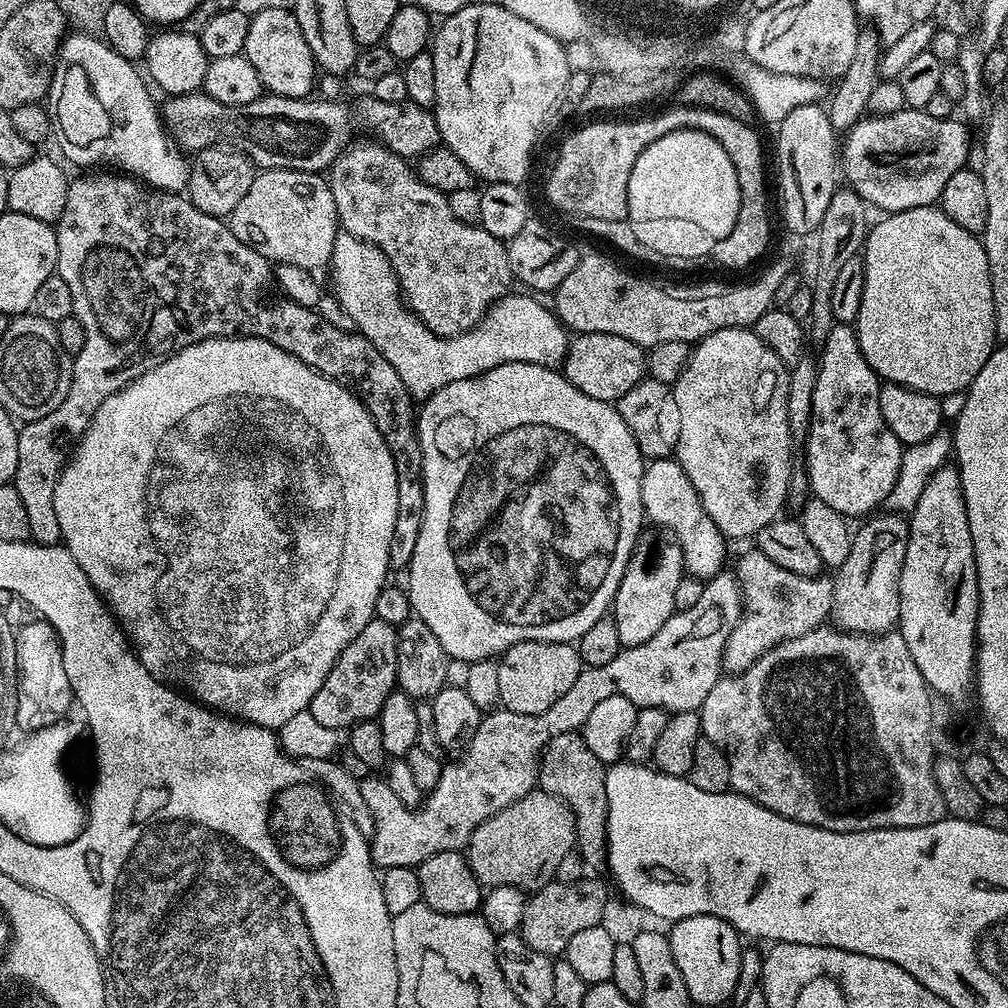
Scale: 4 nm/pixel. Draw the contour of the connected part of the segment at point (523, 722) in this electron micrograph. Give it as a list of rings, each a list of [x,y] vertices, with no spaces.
[[[722,570],[717,576],[705,583],[702,598],[694,602],[692,608],[677,610],[671,618],[646,642],[633,648],[621,647],[620,652],[606,666],[585,667],[578,674],[578,682],[550,706],[542,714],[514,714],[503,710],[492,710],[481,719],[478,730],[474,734],[471,744],[459,753],[460,760],[453,764],[445,763],[440,770],[438,782],[432,791],[424,797],[423,804],[418,808],[407,808],[398,802],[394,790],[390,790],[387,779],[369,774],[364,780],[359,781],[360,800],[368,807],[376,829],[370,832],[370,851],[372,862],[377,869],[385,870],[390,867],[416,868],[426,858],[443,852],[460,852],[468,843],[482,822],[486,822],[494,814],[510,806],[515,800],[520,800],[537,787],[540,775],[540,756],[544,748],[558,734],[566,734],[583,729],[586,718],[605,698],[630,698],[637,710],[641,708],[661,708],[668,713],[695,712],[706,702],[706,694],[714,690],[720,681],[722,665],[724,662],[724,647],[734,630],[734,626],[742,615],[742,597],[740,595],[740,582],[731,571]]]

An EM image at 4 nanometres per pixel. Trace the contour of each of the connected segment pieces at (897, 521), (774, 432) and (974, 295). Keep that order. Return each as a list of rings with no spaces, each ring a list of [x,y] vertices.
[[[900,514],[880,515],[873,515],[871,519],[864,522],[869,524],[855,529],[850,554],[846,557],[846,562],[842,562],[842,566],[834,572],[830,620],[842,632],[860,632],[863,636],[879,636],[882,632],[893,631],[900,623],[900,579],[902,562],[906,558],[908,521]]]
[[[723,328],[706,338],[702,338],[689,351],[688,361],[684,363],[684,369],[680,372],[675,384],[671,385],[670,396],[672,392],[672,400],[676,403],[676,412],[680,415],[680,429],[676,432],[674,458],[680,463],[682,470],[686,470],[686,478],[690,478],[694,490],[698,490],[698,498],[702,502],[706,514],[710,514],[714,526],[718,526],[720,533],[729,541],[744,540],[747,536],[748,539],[755,538],[758,530],[762,530],[762,526],[766,526],[771,520],[777,519],[783,513],[780,511],[784,508],[784,502],[786,504],[789,499],[788,487],[792,484],[792,473],[794,471],[794,465],[792,465],[794,437],[790,434],[788,415],[786,414],[788,373],[789,369],[785,368],[784,363],[776,357],[774,350],[766,347],[757,338],[752,328]]]
[[[927,204],[910,210],[893,212],[885,215],[871,225],[868,237],[864,239],[862,259],[864,262],[864,285],[862,286],[862,306],[858,306],[858,314],[854,321],[858,346],[862,346],[862,354],[868,365],[876,371],[881,381],[890,384],[901,384],[910,390],[925,392],[931,396],[947,398],[955,392],[963,393],[974,382],[978,370],[986,366],[990,354],[998,347],[996,335],[994,293],[991,290],[990,266],[987,265],[986,250],[983,248],[981,237],[970,230],[962,230],[954,218],[950,218],[939,206]]]

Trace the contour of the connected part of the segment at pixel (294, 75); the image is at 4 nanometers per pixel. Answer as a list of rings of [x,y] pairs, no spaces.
[[[291,7],[264,8],[261,12],[252,12],[246,30],[246,40],[242,53],[258,70],[261,89],[273,96],[285,96],[295,100],[303,100],[313,95],[318,84],[318,69],[314,54],[310,54],[310,46],[306,46],[306,38],[302,38],[302,26],[298,26],[298,18]]]

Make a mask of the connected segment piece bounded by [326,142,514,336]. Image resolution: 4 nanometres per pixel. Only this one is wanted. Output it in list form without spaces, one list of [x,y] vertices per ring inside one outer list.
[[[379,142],[356,143],[349,143],[326,172],[328,189],[334,194],[339,227],[386,254],[400,283],[404,303],[431,332],[439,336],[457,336],[470,331],[496,301],[509,295],[511,288],[508,287],[514,284],[505,241],[494,238],[494,234],[481,228],[479,223],[457,218],[451,199],[434,190],[434,186],[426,186],[405,157]]]

